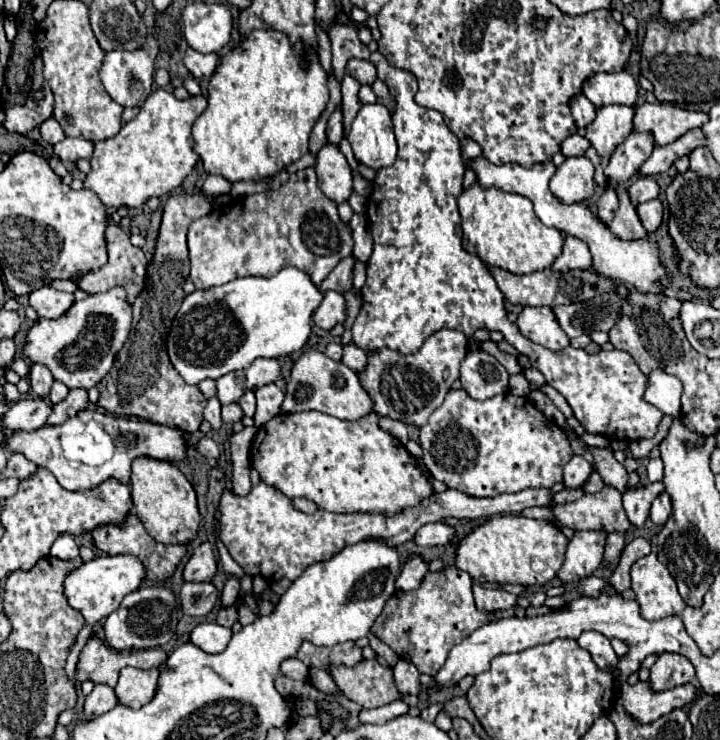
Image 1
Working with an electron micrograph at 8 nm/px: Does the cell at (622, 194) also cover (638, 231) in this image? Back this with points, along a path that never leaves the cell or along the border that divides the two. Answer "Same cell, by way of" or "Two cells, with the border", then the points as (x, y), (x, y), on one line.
Same cell, by way of (624, 214)

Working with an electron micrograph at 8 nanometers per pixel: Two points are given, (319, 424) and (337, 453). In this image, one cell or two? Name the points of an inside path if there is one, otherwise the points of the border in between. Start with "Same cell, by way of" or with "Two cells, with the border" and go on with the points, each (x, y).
Same cell, by way of (331, 438)

